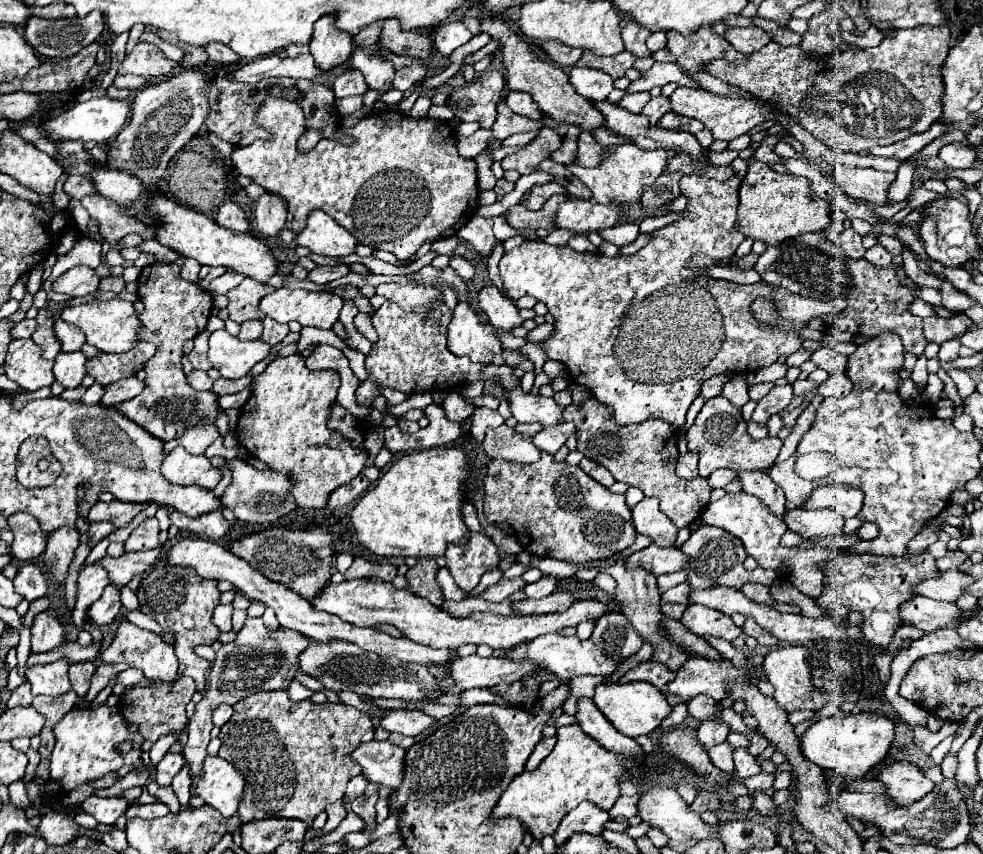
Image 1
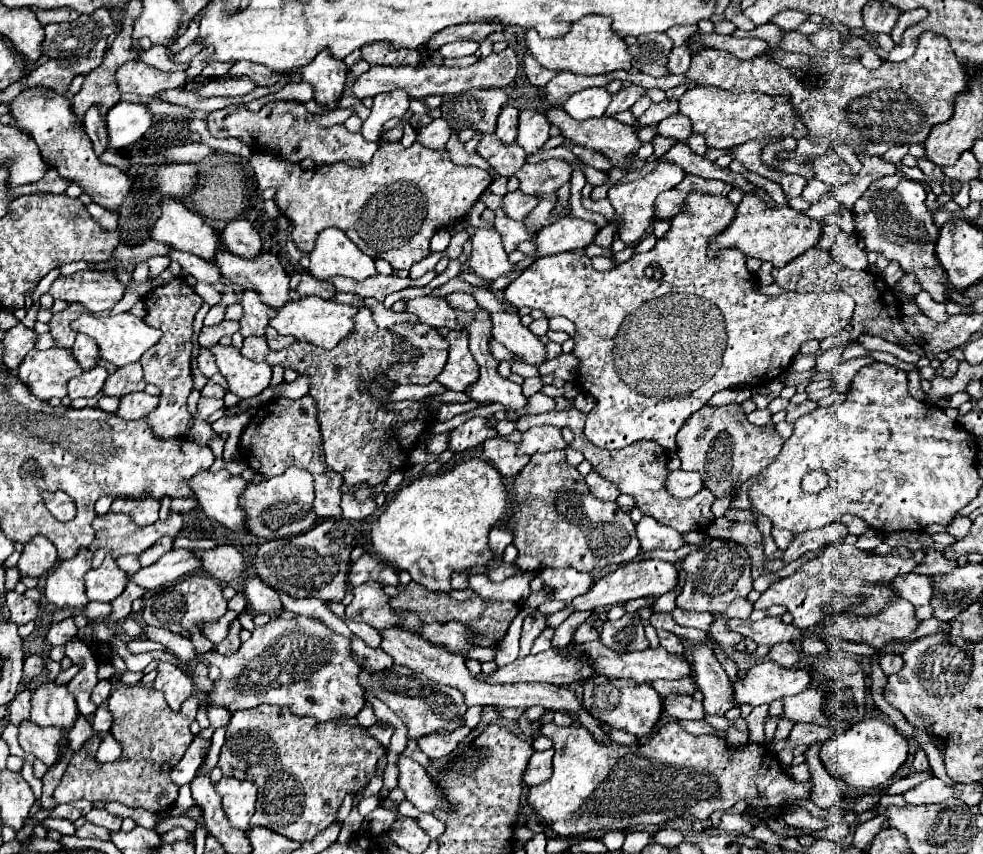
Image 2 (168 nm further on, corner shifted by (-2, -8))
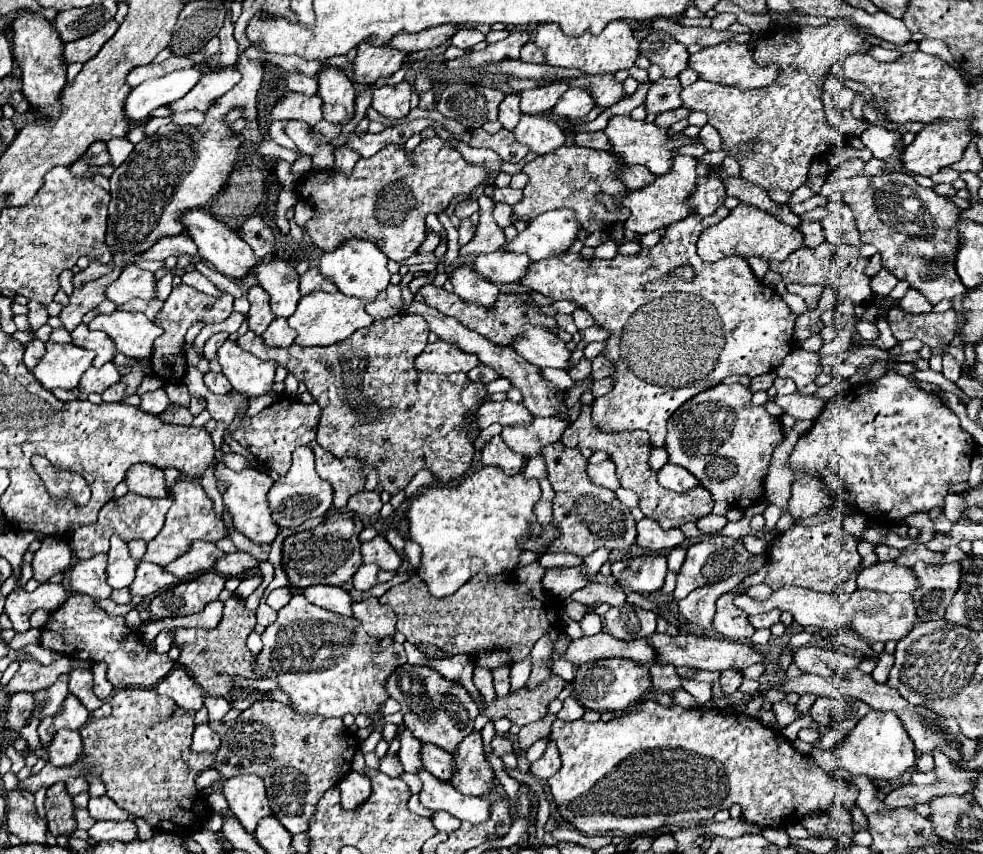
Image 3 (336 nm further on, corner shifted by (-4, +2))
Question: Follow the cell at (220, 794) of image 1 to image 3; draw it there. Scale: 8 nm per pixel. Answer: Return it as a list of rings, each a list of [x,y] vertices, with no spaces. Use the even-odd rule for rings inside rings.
[[[241,774],[223,782],[223,794],[231,812],[247,832],[255,832],[257,820],[271,814],[263,780],[255,774]]]

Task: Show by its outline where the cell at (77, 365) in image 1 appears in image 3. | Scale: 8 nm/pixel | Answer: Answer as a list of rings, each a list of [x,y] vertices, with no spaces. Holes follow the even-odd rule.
[[[107,362],[107,364],[103,364],[101,368],[89,368],[83,376],[81,376],[81,380],[79,380],[79,392],[85,392],[85,394],[91,394],[91,392],[103,392],[105,388],[109,388],[109,386],[113,386],[113,384],[117,384],[119,382],[119,370],[117,370],[117,366],[113,364],[113,362]]]

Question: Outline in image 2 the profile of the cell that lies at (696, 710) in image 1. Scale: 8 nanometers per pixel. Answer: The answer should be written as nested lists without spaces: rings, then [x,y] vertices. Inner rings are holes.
[[[669,694],[663,698],[663,710],[673,718],[685,718],[685,720],[703,720],[703,704],[693,700],[693,696],[681,696],[681,694]]]

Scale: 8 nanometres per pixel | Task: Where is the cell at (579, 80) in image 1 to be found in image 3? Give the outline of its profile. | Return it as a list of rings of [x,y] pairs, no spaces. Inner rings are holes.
[[[571,88],[553,106],[553,114],[581,118],[581,116],[587,116],[593,108],[595,108],[595,100],[591,98],[591,92],[587,92],[585,88]]]

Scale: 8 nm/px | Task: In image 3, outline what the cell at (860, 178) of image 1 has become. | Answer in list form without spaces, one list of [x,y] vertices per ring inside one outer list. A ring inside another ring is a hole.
[[[887,172],[883,176],[853,176],[839,182],[845,204],[851,208],[861,240],[877,246],[883,266],[899,280],[907,280],[931,304],[951,300],[967,292],[955,272],[955,254],[959,246],[959,208],[933,192],[919,186],[907,172]],[[927,238],[927,242],[923,242]],[[927,246],[927,254],[923,254]]]

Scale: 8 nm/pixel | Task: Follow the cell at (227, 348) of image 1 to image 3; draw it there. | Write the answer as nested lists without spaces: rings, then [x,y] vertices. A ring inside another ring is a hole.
[[[233,340],[223,342],[223,346],[217,350],[217,360],[233,390],[247,394],[249,398],[267,394],[275,384],[277,364],[251,356]]]

